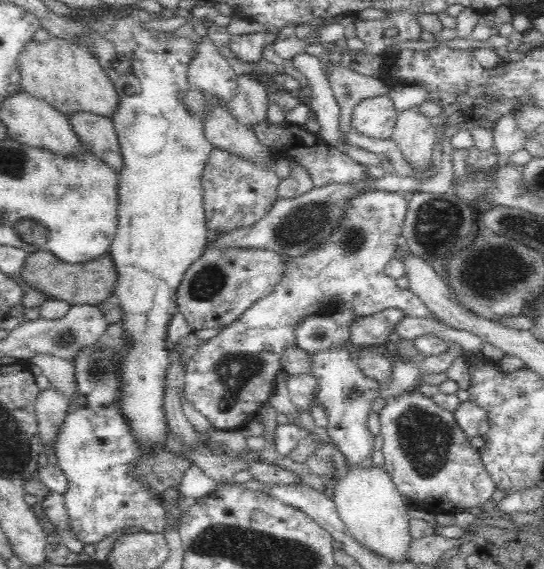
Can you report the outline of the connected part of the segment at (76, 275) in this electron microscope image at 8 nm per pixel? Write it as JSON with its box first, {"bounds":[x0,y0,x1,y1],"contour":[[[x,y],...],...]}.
{"bounds":[17,249,116,305],"contour":[[[40,249],[27,255],[17,279],[36,287],[49,298],[64,300],[71,305],[98,305],[104,302],[104,298],[112,295],[116,282],[116,267],[109,252],[97,259],[75,265],[58,259],[49,250]]]}

